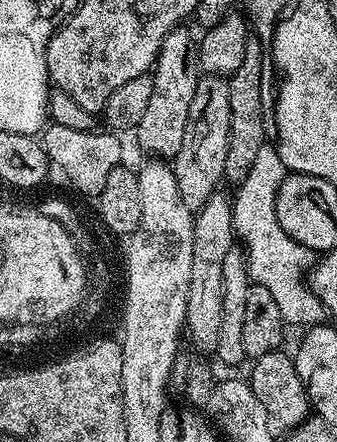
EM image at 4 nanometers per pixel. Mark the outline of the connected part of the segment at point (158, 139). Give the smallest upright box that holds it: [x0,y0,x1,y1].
[135,24,199,160]

